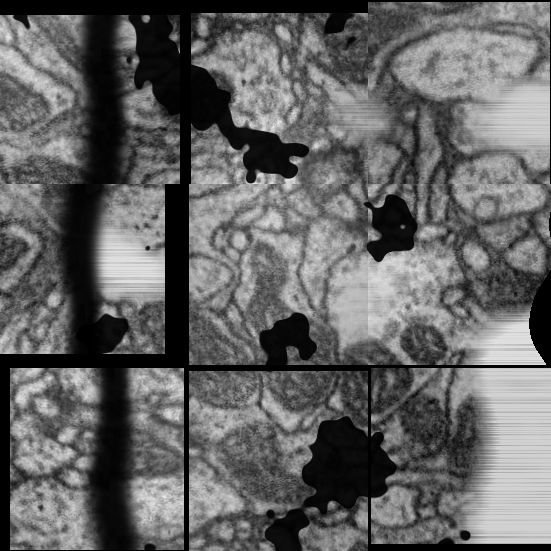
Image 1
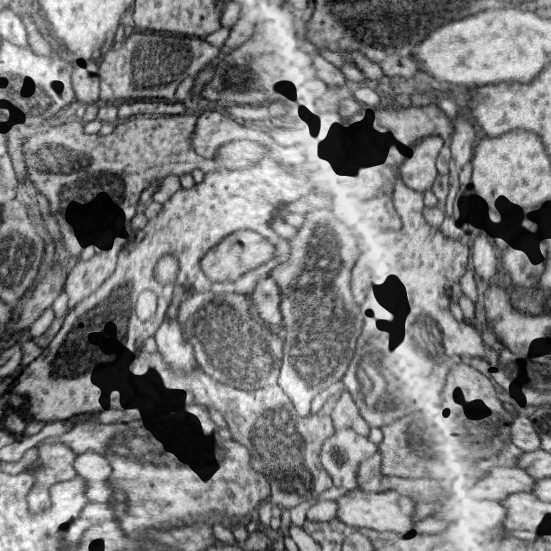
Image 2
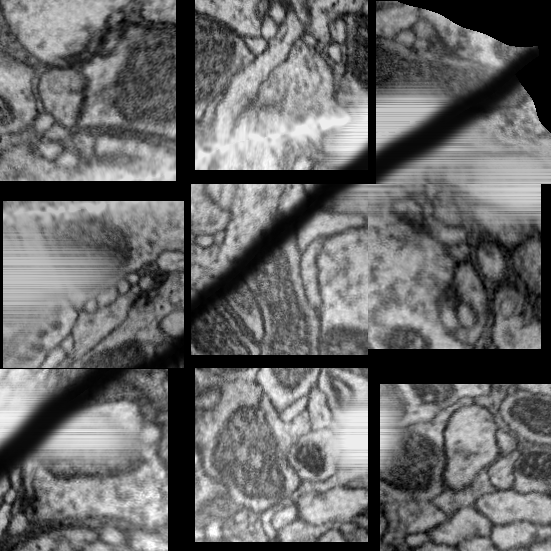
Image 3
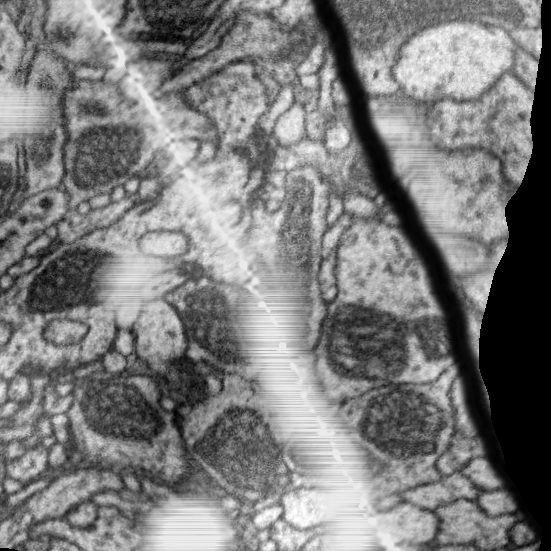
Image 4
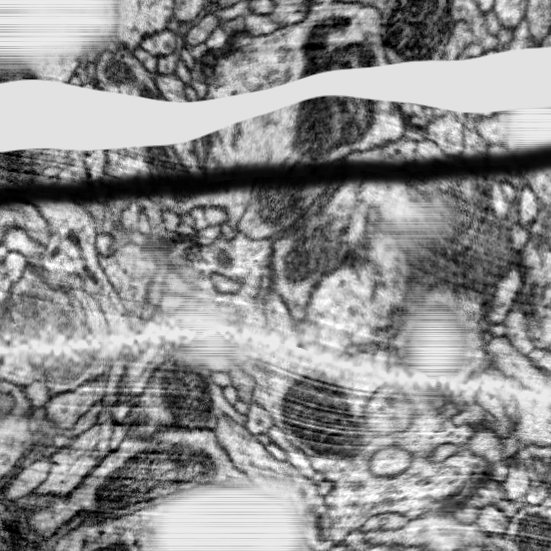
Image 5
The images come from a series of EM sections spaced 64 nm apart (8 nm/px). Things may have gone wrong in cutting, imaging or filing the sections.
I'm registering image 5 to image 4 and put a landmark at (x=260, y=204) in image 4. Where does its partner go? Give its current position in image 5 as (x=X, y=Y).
(x=206, y=226)

